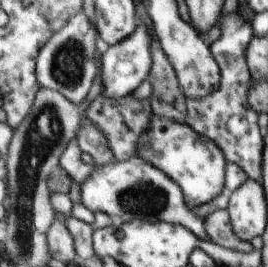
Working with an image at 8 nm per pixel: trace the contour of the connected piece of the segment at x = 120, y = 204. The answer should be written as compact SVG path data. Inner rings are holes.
M138 157L126 161L114 161L96 168L80 187L80 201L93 214L102 211L116 222L146 220L148 223L177 223L188 228L197 238L210 241L204 220L213 211L225 209L229 195L220 193L210 202L203 203L198 209L189 208L180 191L179 184L167 176L160 168Z

